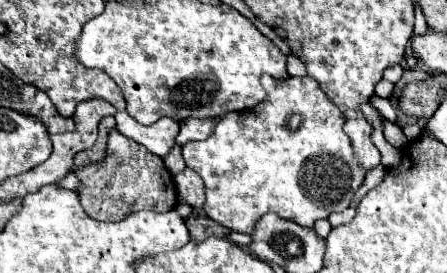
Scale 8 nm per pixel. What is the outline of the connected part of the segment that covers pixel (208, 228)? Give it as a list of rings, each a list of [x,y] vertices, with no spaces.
[[[190,216],[190,218],[186,220],[186,226],[188,226],[188,230],[190,230],[190,238],[192,238],[192,240],[204,240],[204,238],[208,238],[208,236],[218,236],[218,238],[222,238],[222,236],[226,236],[226,234],[230,232],[230,230],[222,228],[218,222],[206,218],[206,216]]]

